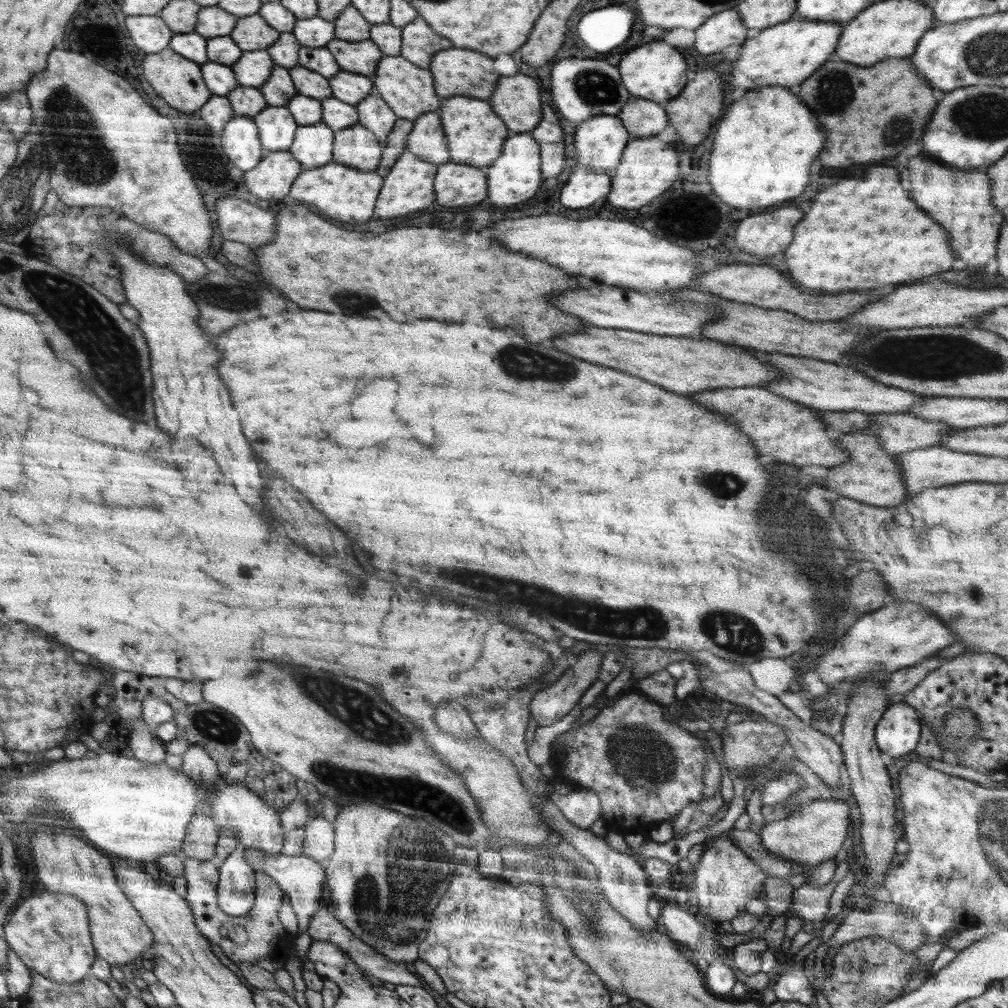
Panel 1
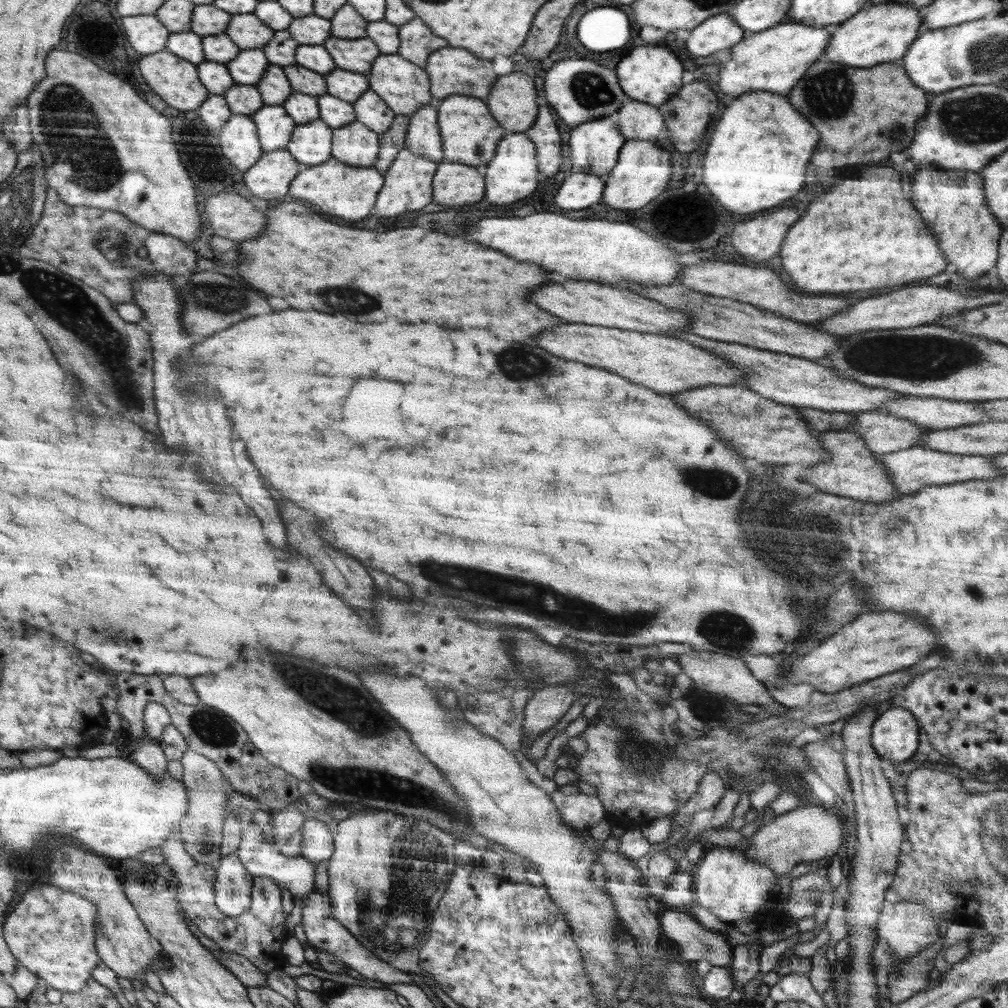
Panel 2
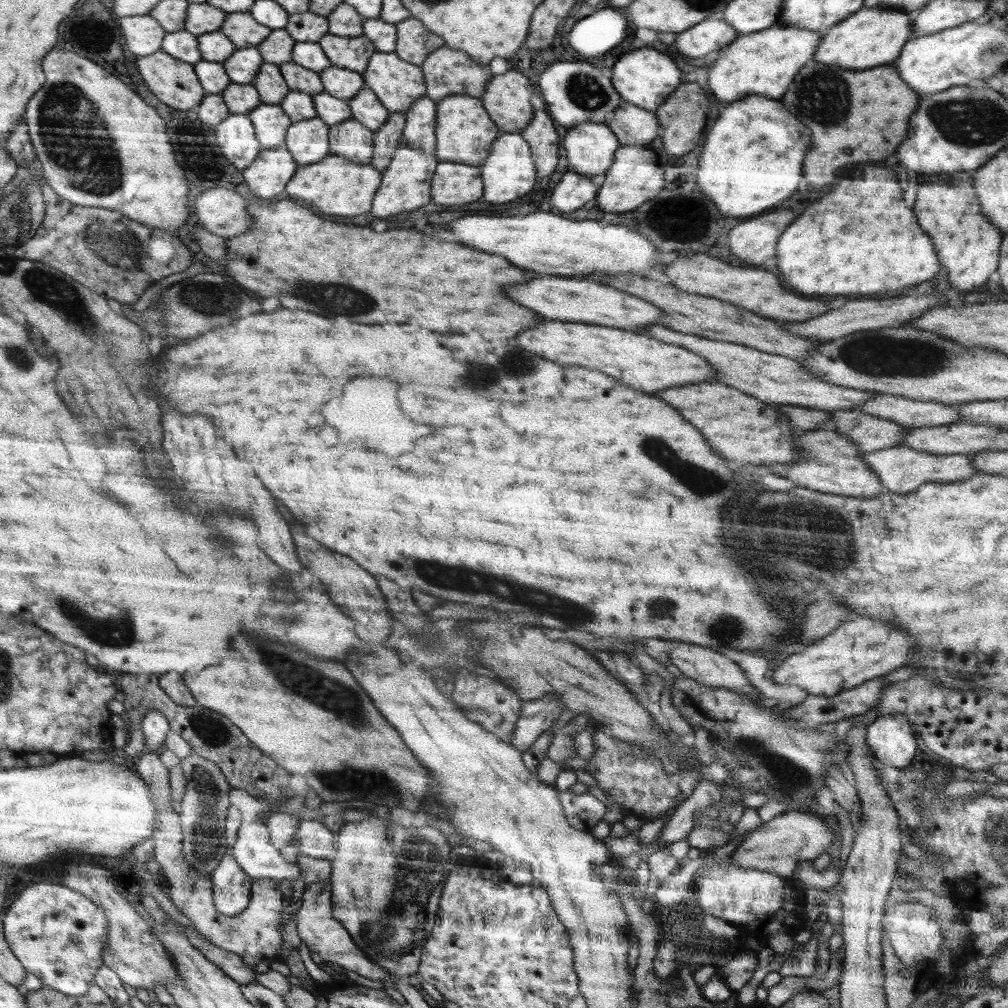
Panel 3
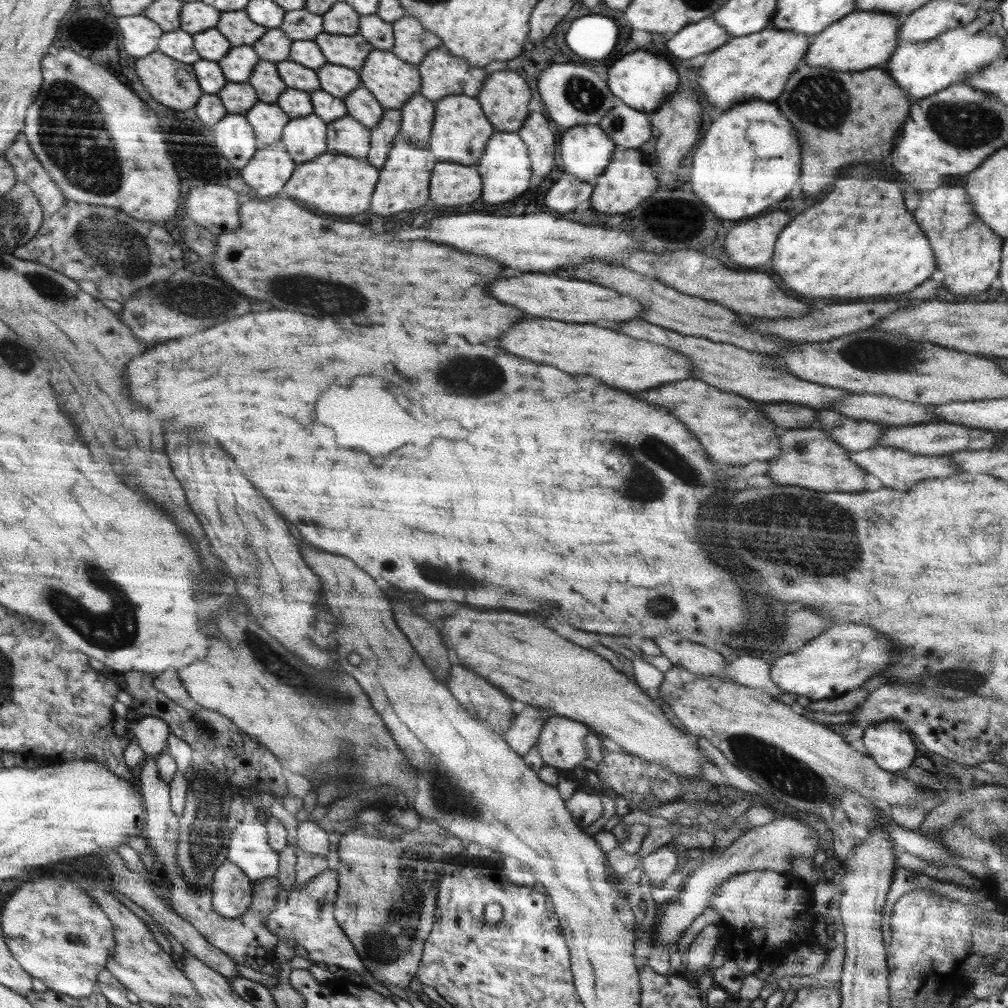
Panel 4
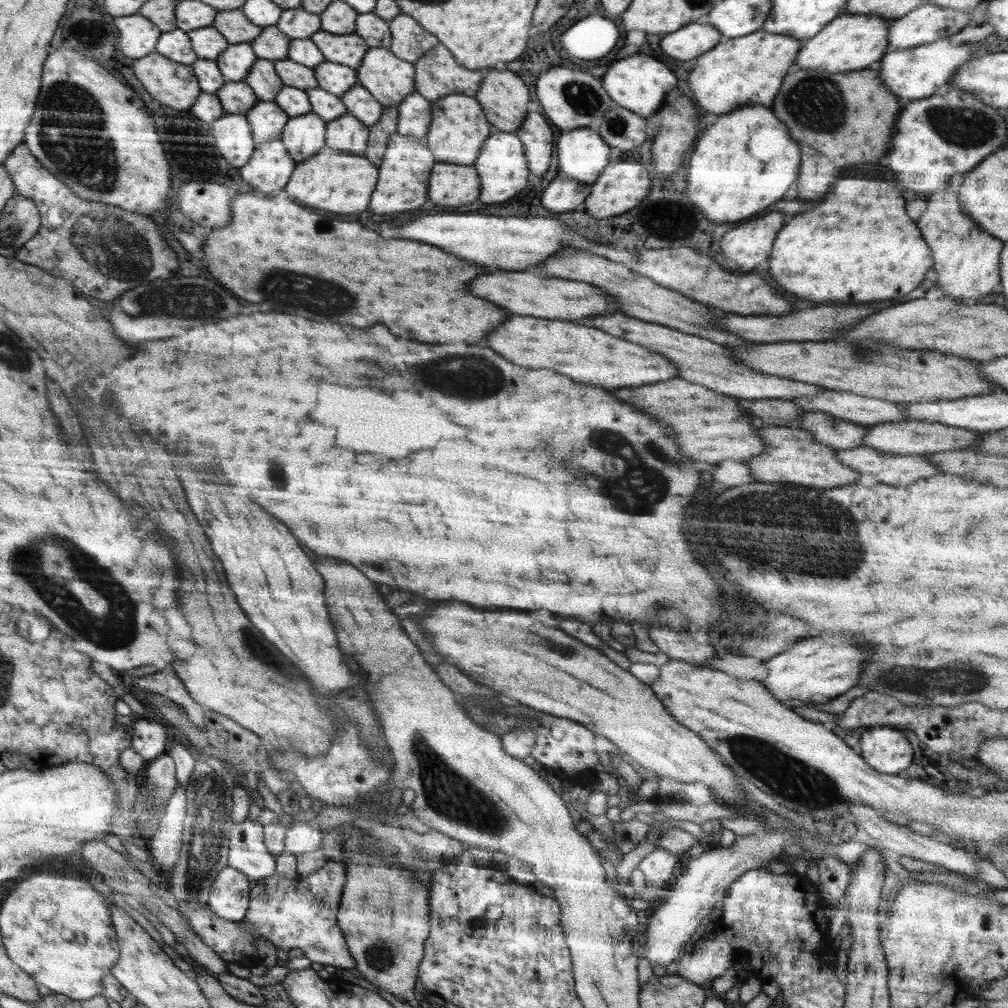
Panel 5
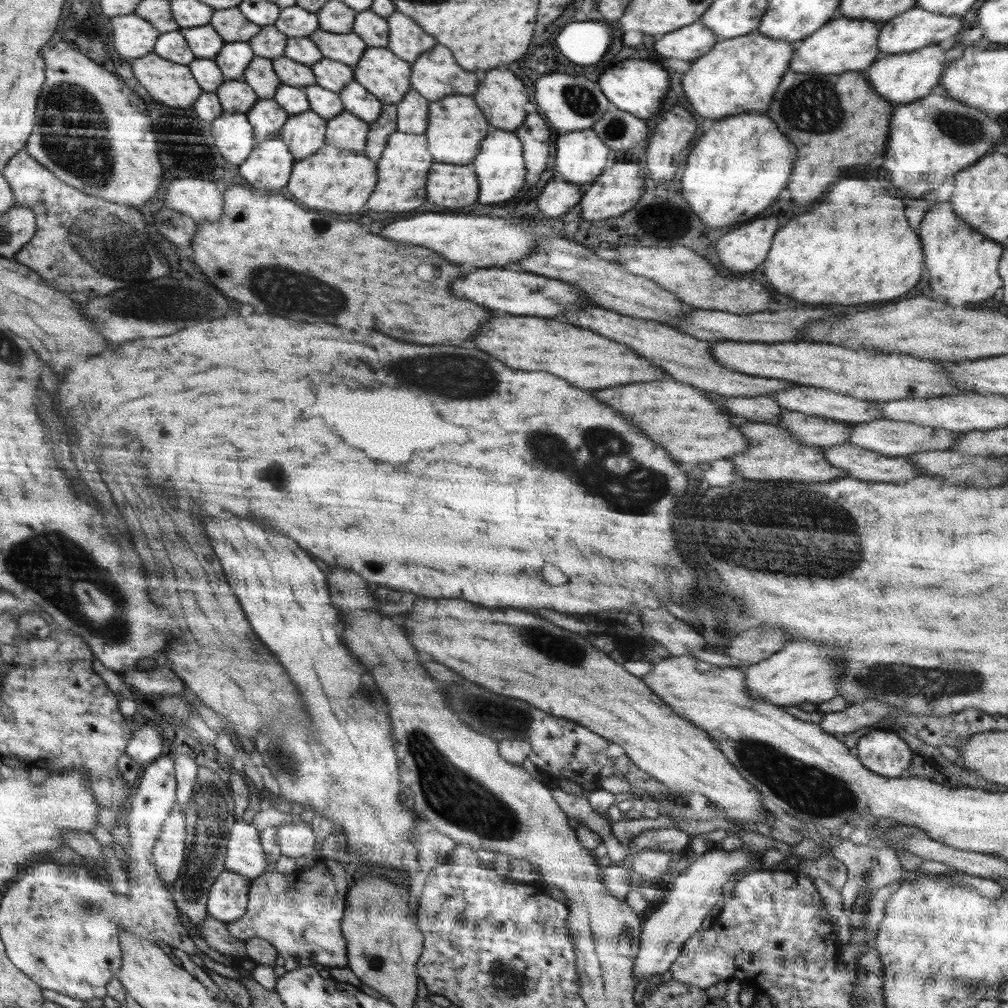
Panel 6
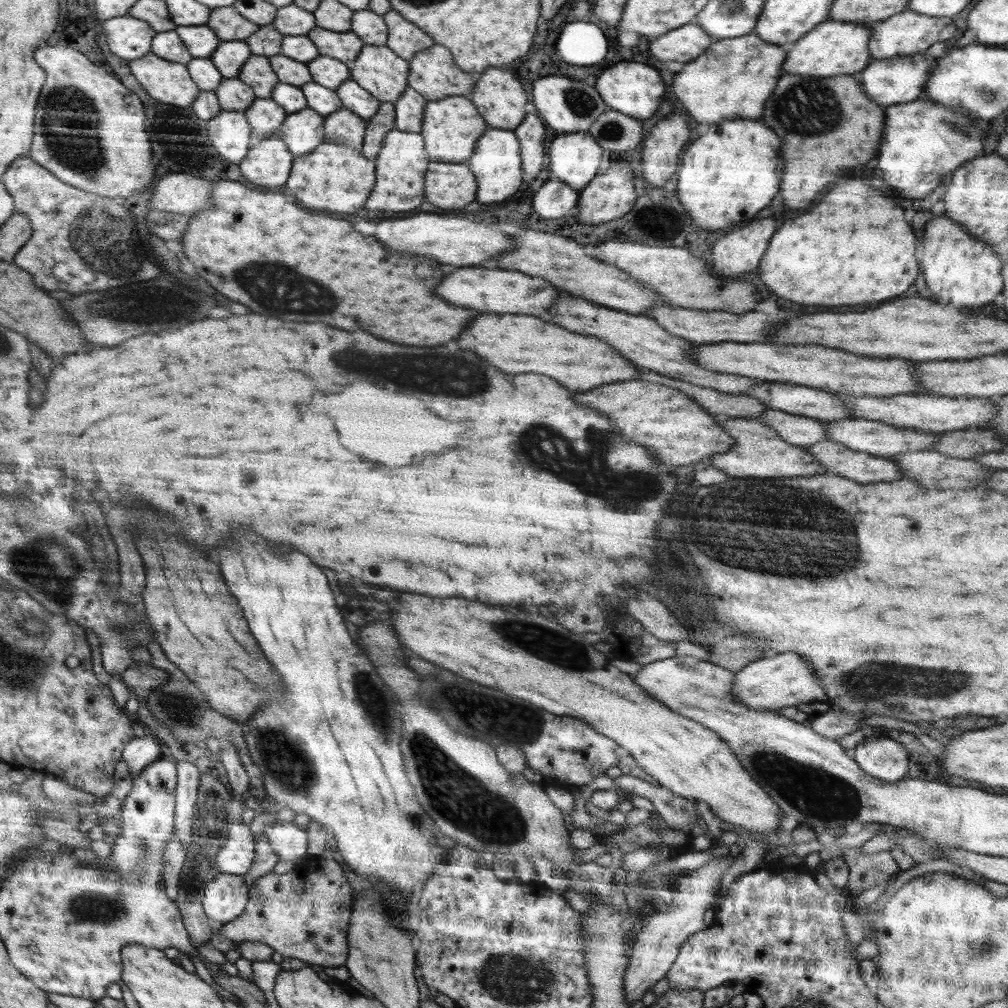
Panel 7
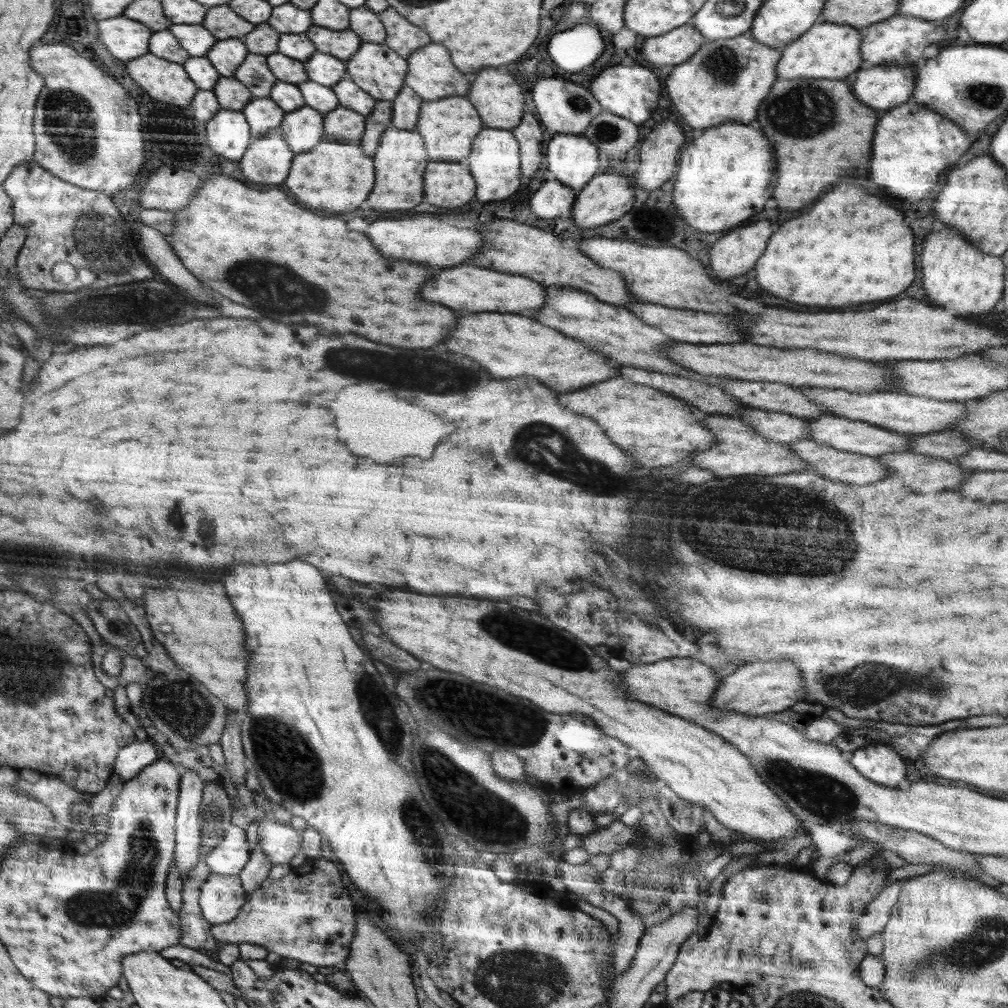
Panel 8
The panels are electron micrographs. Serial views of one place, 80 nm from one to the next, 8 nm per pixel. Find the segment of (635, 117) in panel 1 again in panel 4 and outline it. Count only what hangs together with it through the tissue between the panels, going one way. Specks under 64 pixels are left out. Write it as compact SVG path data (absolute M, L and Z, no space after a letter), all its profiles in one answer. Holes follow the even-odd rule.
M619 103L598 125L614 144L620 144L626 149L638 148L656 133L651 117L650 114Z

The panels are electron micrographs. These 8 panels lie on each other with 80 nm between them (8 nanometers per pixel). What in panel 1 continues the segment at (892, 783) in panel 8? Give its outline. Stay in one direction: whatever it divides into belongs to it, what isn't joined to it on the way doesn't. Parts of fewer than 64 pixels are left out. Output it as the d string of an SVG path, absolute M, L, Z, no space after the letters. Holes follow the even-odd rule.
M906 703L889 705L875 728L880 752L893 759L912 753L920 740L920 724L918 712Z

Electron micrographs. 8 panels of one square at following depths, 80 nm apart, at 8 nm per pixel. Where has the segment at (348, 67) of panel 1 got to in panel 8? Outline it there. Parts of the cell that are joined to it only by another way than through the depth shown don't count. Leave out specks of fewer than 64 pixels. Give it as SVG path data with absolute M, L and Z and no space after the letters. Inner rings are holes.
M312 24L305 34L318 52L332 54L345 62L364 43L358 33L352 32L350 28L340 31Z

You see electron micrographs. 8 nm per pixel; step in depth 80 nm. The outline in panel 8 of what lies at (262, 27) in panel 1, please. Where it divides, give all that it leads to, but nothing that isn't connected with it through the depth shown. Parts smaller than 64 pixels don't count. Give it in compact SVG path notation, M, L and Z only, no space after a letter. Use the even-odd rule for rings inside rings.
M227 4L210 7L204 15L202 24L216 36L216 41L242 39L255 30L255 24L244 20L244 17L233 11Z

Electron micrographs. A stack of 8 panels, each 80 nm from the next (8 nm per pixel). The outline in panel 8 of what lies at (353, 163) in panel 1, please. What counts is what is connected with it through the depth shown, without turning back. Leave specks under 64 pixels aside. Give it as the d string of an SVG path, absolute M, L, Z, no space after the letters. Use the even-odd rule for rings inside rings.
M339 104L334 110L324 115L327 140L360 145L366 124L366 117L363 114L358 114L355 110Z

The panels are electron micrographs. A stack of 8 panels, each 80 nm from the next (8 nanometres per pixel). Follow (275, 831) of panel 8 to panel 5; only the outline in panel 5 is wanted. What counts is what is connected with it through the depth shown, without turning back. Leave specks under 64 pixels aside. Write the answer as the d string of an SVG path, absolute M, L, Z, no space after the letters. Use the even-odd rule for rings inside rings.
M298 821L286 828L285 850L292 854L302 855L322 848L321 832L316 822Z

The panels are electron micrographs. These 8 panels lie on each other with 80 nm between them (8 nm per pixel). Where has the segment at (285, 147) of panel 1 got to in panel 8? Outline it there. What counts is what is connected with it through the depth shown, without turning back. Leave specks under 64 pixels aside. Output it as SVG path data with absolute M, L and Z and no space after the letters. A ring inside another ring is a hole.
M269 96L253 97L242 112L246 116L247 123L252 124L252 136L256 136L256 140L266 136L268 131L280 127L286 114L285 110Z

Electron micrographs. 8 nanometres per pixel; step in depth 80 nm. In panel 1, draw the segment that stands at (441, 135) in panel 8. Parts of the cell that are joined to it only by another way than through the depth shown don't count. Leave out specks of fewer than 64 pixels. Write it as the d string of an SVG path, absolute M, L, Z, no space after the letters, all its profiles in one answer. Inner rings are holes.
M456 96L439 108L438 113L446 131L447 140L452 140L452 146L450 146L452 162L487 168L500 156L508 134L506 134L504 122L492 112L488 102L466 98L466 96Z

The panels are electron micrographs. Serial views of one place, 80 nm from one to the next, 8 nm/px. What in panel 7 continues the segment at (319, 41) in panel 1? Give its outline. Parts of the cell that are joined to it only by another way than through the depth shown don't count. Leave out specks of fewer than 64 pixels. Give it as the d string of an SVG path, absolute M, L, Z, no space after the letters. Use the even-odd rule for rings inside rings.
M293 2L286 7L277 8L276 16L271 22L274 28L283 35L302 36L316 27L313 12L308 12Z

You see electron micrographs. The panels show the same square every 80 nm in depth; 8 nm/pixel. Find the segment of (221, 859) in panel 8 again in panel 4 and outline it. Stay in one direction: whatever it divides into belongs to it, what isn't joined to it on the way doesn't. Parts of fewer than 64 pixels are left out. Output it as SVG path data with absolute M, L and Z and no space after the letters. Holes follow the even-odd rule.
M243 820L231 831L227 859L242 869L253 881L268 879L278 874L278 851L269 844L264 820Z

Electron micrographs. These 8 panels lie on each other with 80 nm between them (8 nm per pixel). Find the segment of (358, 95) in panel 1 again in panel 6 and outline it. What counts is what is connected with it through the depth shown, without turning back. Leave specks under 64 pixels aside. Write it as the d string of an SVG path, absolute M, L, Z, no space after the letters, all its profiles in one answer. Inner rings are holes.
M323 58L312 66L318 86L332 92L340 92L348 83L355 80L354 68L338 60Z

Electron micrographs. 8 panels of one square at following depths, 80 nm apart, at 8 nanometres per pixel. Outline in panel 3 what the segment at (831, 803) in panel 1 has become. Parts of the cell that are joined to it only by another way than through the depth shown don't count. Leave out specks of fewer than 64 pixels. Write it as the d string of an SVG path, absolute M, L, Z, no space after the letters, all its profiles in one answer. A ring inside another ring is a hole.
M800 808L800 812L786 811L746 833L738 849L727 860L742 868L760 869L776 873L783 879L792 879L799 861L813 861L834 844L834 834L828 825L822 817L806 808Z

